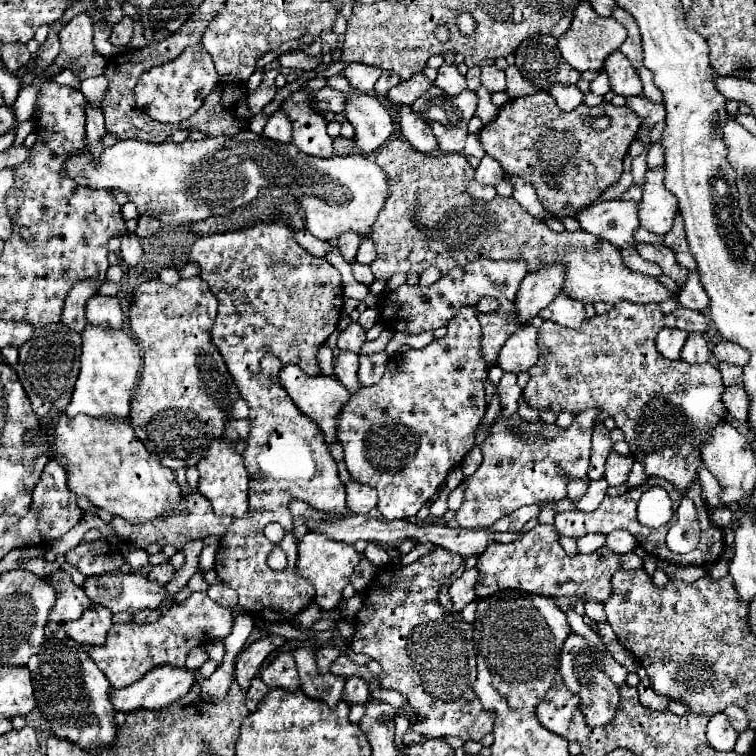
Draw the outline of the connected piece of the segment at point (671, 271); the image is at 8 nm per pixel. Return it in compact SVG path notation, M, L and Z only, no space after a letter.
M637 244L635 248L645 260L657 262L661 266L663 274L667 274L669 278L673 278L677 282L679 290L685 286L685 280L687 280L689 272L675 262L675 256L673 256L671 248L667 248L665 244Z

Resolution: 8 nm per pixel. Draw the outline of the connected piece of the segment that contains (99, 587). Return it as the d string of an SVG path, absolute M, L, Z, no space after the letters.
M111 572L91 576L83 588L93 604L101 604L111 612L135 614L143 608L157 610L165 602L173 602L173 596L167 594L165 586L147 580L141 574Z

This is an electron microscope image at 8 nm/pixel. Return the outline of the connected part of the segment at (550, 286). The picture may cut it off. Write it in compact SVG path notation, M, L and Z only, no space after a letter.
M559 264L541 268L539 272L527 274L523 278L515 298L515 314L519 324L527 324L555 300L557 292L561 292L563 278L565 272Z

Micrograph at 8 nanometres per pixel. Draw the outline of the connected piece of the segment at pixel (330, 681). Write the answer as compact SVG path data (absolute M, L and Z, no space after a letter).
M297 648L293 650L299 678L301 678L301 688L309 698L317 698L325 702L329 708L337 706L341 700L341 692L345 686L345 680L335 674L319 674L317 664L313 660L313 650L309 648Z

